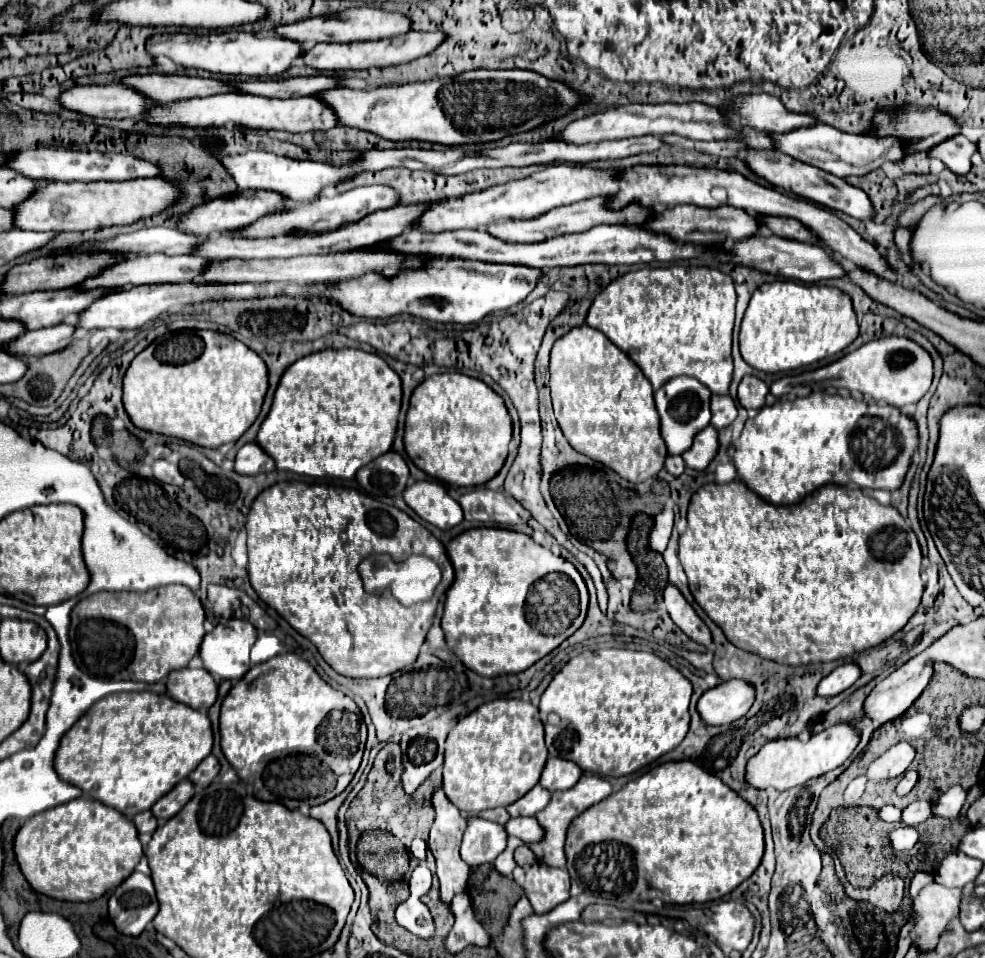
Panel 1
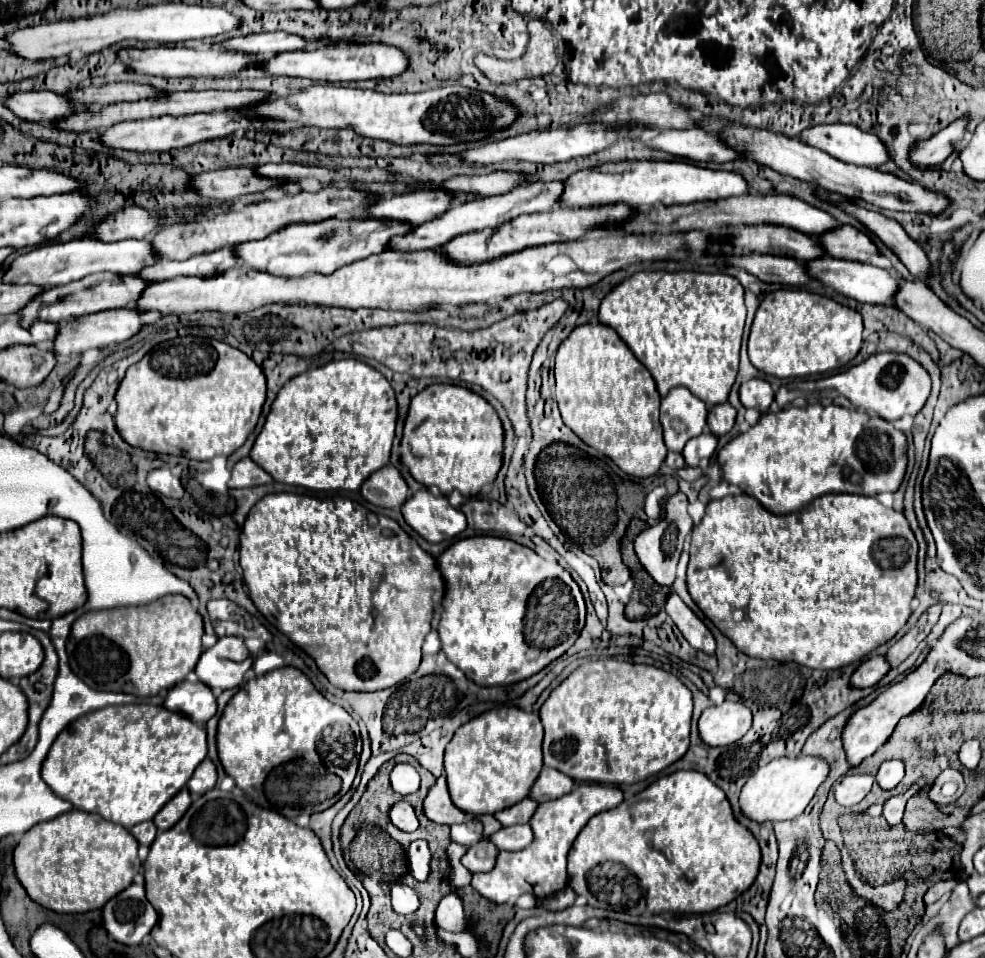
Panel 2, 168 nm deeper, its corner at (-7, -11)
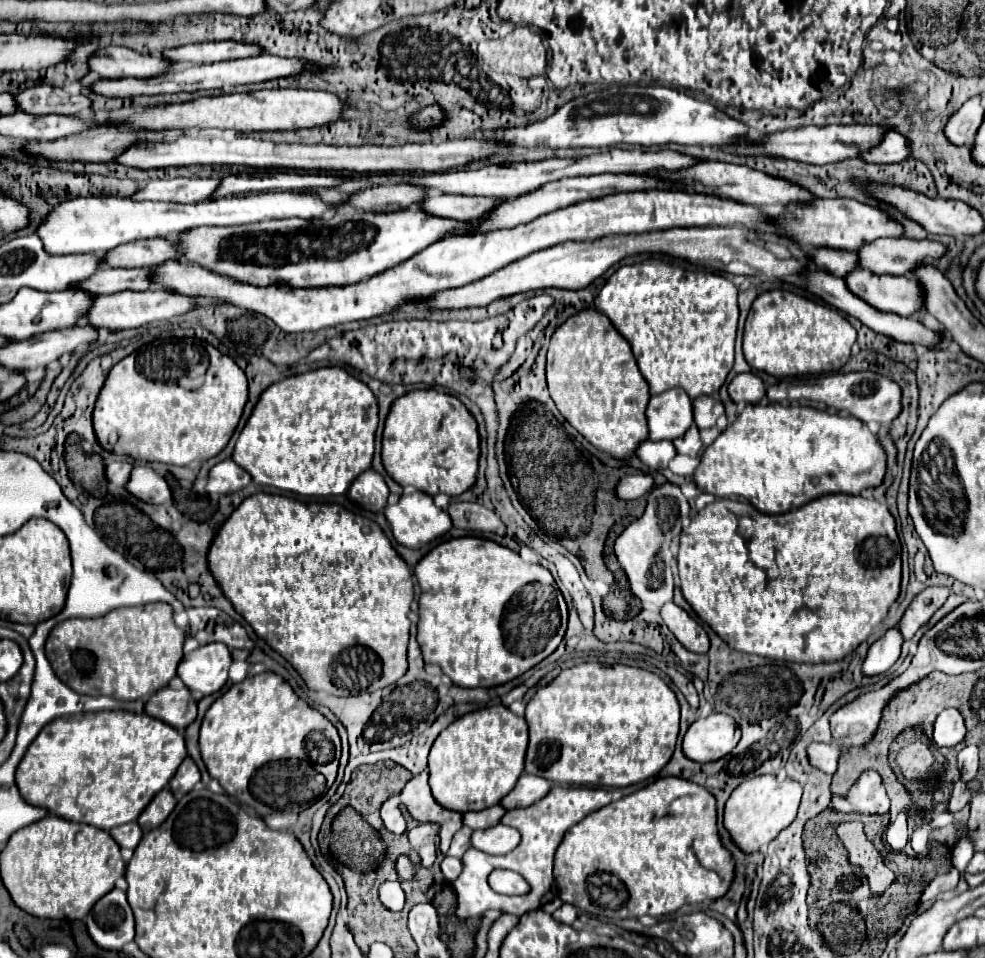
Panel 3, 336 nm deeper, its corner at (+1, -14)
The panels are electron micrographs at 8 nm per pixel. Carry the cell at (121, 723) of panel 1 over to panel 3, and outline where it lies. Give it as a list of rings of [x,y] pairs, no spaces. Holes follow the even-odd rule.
[[[123,709],[79,713],[59,717],[41,729],[19,763],[15,779],[21,795],[29,803],[45,807],[47,811],[63,815],[65,819],[83,819],[83,823],[95,823],[95,827],[111,831],[113,827],[135,821],[151,799],[169,785],[185,757],[185,737],[175,727],[169,727],[155,717],[145,713],[137,715]]]

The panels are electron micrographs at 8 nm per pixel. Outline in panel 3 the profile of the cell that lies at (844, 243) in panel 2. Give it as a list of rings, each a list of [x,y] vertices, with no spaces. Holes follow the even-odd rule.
[[[881,237],[871,243],[861,243],[855,251],[861,269],[869,269],[873,273],[887,273],[887,275],[909,275],[919,263],[927,257],[939,257],[945,251],[941,243],[923,239],[889,239]]]

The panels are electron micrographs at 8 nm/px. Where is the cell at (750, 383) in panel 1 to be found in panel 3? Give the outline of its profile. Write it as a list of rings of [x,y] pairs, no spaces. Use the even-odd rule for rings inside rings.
[[[741,373],[729,383],[729,397],[733,403],[747,403],[757,405],[765,397],[763,381],[753,373]]]

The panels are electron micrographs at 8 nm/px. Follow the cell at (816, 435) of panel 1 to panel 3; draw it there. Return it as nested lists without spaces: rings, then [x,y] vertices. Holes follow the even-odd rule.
[[[771,403],[767,407],[761,407],[761,405],[747,405],[743,409],[743,413],[735,419],[735,423],[731,423],[717,439],[713,445],[709,445],[705,449],[705,453],[701,455],[701,463],[699,467],[695,469],[695,483],[697,487],[705,493],[709,491],[711,495],[717,495],[717,497],[729,497],[729,495],[739,495],[739,497],[745,497],[753,507],[759,507],[759,511],[767,513],[767,515],[777,515],[777,513],[787,513],[787,511],[793,511],[795,507],[801,507],[803,503],[809,503],[811,499],[817,499],[819,495],[829,495],[829,493],[847,493],[847,495],[859,495],[863,489],[875,489],[883,483],[885,479],[885,473],[887,473],[887,455],[885,455],[885,449],[881,447],[877,435],[873,435],[867,425],[859,419],[853,419],[853,417],[839,417],[839,415],[831,415],[827,411],[819,411],[819,409],[813,409],[813,407],[801,407],[801,405],[795,405],[795,407],[783,407],[779,403]]]

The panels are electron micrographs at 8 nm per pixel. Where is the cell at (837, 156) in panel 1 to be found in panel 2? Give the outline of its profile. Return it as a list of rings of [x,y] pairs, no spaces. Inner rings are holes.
[[[957,118],[953,124],[943,128],[939,134],[935,134],[931,140],[923,140],[913,152],[911,162],[919,166],[937,166],[943,164],[957,148],[957,142],[967,132],[969,118]]]

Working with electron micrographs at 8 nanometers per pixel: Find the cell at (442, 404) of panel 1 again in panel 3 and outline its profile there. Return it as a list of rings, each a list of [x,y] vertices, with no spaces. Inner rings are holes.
[[[429,388],[407,393],[393,403],[383,433],[383,465],[387,473],[401,487],[413,485],[417,491],[423,491],[427,495],[445,493],[449,497],[457,497],[475,485],[479,455],[481,455],[481,447],[479,447],[477,421],[469,413],[469,409],[455,396]]]

